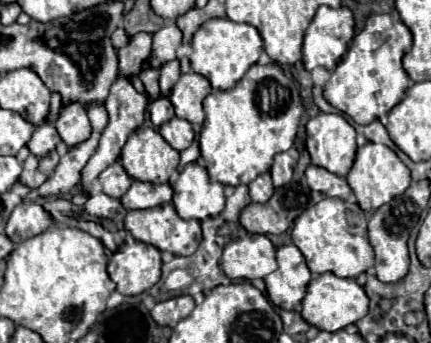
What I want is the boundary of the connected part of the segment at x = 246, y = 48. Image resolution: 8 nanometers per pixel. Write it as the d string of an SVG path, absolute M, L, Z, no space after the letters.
M210 19L192 37L192 69L204 75L212 89L232 89L242 75L258 61L262 53L262 37L256 27L248 23L234 23L230 19Z

